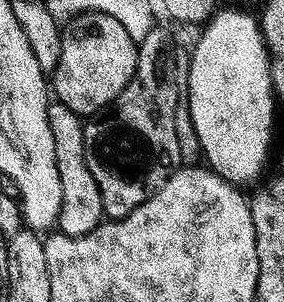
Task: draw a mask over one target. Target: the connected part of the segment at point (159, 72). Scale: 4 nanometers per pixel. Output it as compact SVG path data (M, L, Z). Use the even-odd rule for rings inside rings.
M152 28L149 36L137 45L137 68L127 87L115 97L113 106L119 109L115 118L107 112L83 127L85 164L97 182L108 219L129 216L133 208L155 194L181 166L179 157L183 150L179 147L179 126L175 123L175 109L181 106L181 90L175 87L175 78L171 75L171 34ZM118 130L123 130L123 139L115 142Z

